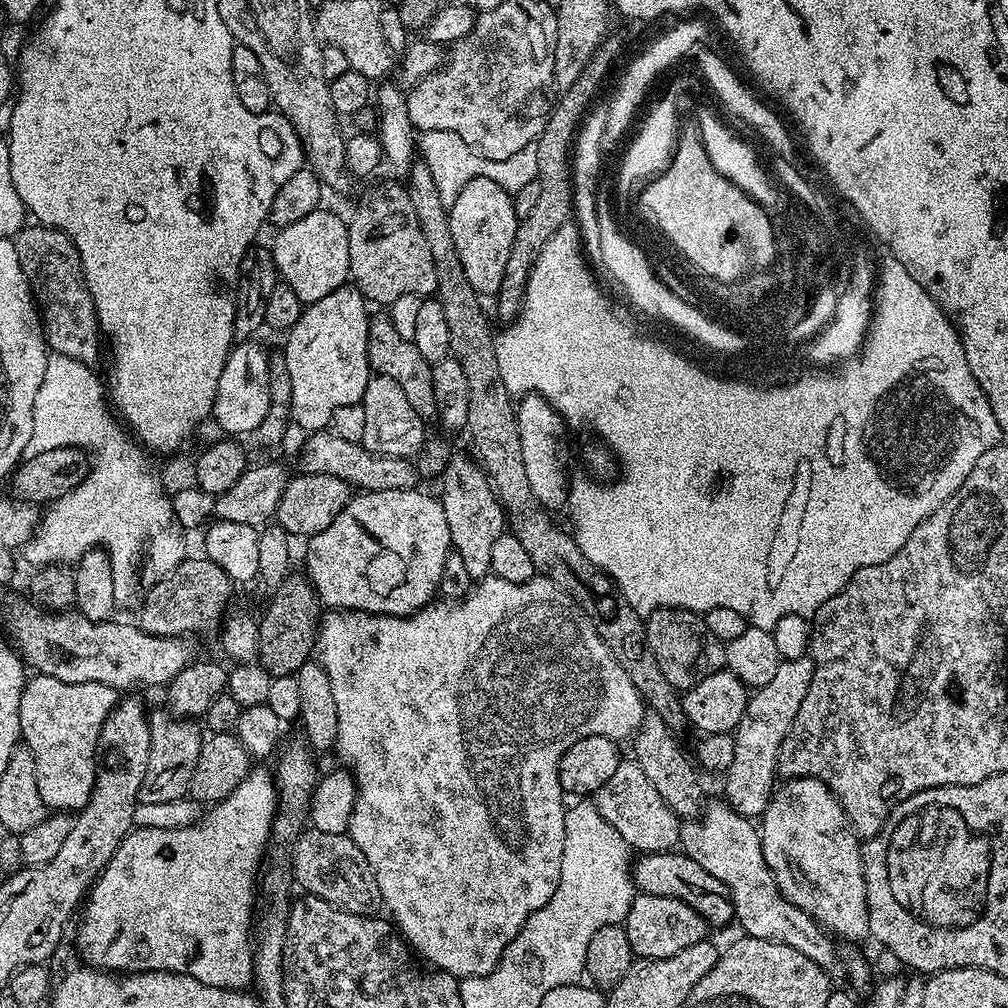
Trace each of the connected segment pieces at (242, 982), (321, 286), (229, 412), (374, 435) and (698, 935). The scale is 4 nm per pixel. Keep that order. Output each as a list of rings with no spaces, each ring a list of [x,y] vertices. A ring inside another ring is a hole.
[[[264,766],[253,767],[247,778],[238,784],[234,790],[219,804],[213,804],[203,813],[202,819],[192,825],[180,829],[148,829],[133,827],[132,831],[118,846],[114,858],[96,877],[86,896],[83,905],[84,921],[80,924],[80,948],[89,965],[93,968],[107,970],[113,974],[127,974],[129,972],[177,972],[183,976],[194,978],[203,984],[215,988],[230,988],[244,990],[253,983],[253,953],[254,953],[254,910],[252,903],[258,900],[258,877],[262,872],[260,863],[264,860],[264,851],[272,837],[272,823],[275,821],[277,811],[276,782],[271,771]]]
[[[317,210],[306,214],[306,218],[298,222],[290,222],[290,226],[275,233],[276,241],[270,244],[272,263],[276,265],[279,279],[298,294],[305,306],[345,287],[350,276],[350,238],[345,217],[324,211]]]
[[[252,338],[245,339],[229,352],[226,366],[222,366],[222,378],[218,378],[218,394],[212,407],[214,421],[224,431],[221,433],[236,438],[240,438],[243,432],[245,435],[254,431],[262,418],[266,418],[266,410],[270,410],[270,352],[254,341]]]
[[[373,375],[364,391],[363,408],[364,433],[358,436],[358,440],[366,450],[383,456],[412,458],[423,449],[426,443],[426,422],[416,413],[414,406],[410,406],[402,386],[398,386],[394,378]]]
[[[640,892],[632,899],[630,910],[626,914],[622,925],[626,938],[630,938],[630,946],[637,957],[646,960],[661,960],[678,954],[678,950],[686,950],[686,946],[694,946],[694,942],[705,939],[710,932],[709,925],[686,902],[682,902],[673,896],[655,896]]]

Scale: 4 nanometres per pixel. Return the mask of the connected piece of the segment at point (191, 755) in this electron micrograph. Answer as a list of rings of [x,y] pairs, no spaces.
[[[153,711],[148,717],[150,758],[146,762],[146,778],[142,778],[139,803],[170,803],[187,797],[188,787],[194,778],[194,766],[198,766],[201,725],[191,719],[174,716],[171,711],[163,711]]]

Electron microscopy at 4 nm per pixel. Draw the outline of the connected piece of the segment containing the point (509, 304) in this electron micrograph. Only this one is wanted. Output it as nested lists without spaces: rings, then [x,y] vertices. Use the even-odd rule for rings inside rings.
[[[609,33],[601,40],[591,60],[586,64],[586,69],[578,76],[574,85],[563,89],[557,97],[553,110],[549,112],[546,126],[535,143],[537,149],[538,198],[528,216],[517,223],[514,230],[514,246],[510,246],[510,258],[506,258],[506,274],[502,274],[502,286],[496,291],[494,303],[496,312],[504,319],[511,322],[520,315],[520,308],[524,304],[526,286],[530,278],[530,270],[538,260],[538,254],[546,246],[546,242],[557,233],[563,224],[573,219],[572,208],[572,169],[571,151],[575,135],[589,106],[595,101],[595,94],[607,76],[612,64],[622,50],[622,38],[618,34]]]

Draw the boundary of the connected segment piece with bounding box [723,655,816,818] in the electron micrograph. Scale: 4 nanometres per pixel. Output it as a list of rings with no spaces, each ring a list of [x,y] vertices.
[[[807,655],[793,660],[781,659],[774,678],[749,695],[748,705],[733,735],[733,761],[730,762],[724,776],[726,778],[723,799],[738,814],[749,818],[759,818],[764,815],[778,780],[776,759],[780,747],[786,734],[790,734],[790,726],[794,718],[798,718],[802,698],[806,698],[806,690],[810,690],[815,669],[816,665]]]

